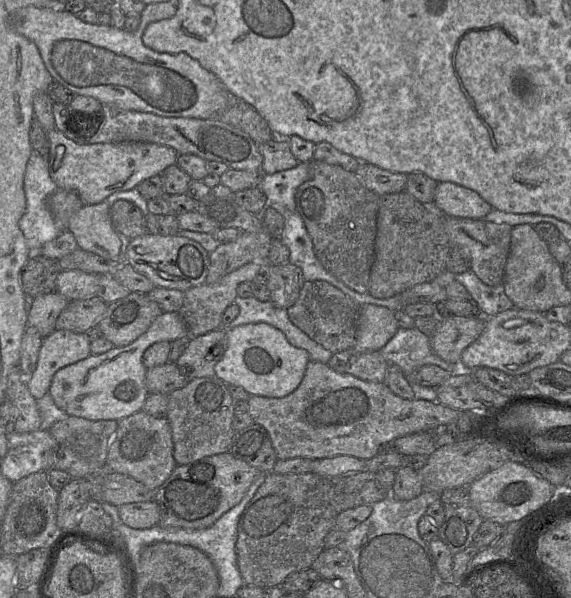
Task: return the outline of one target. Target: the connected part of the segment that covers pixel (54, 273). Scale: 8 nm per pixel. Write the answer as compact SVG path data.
M33 253L21 272L25 294L32 299L56 291L56 279L61 270L57 260Z

